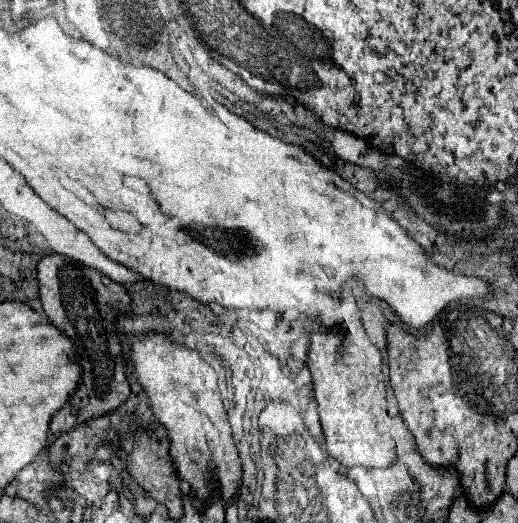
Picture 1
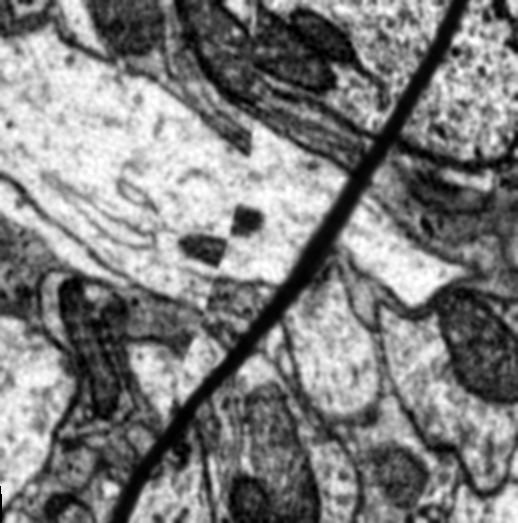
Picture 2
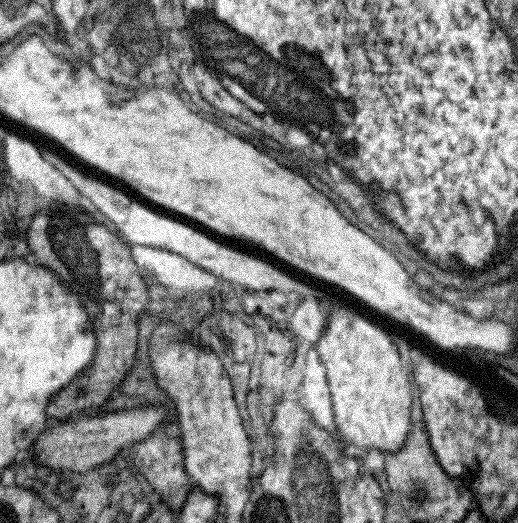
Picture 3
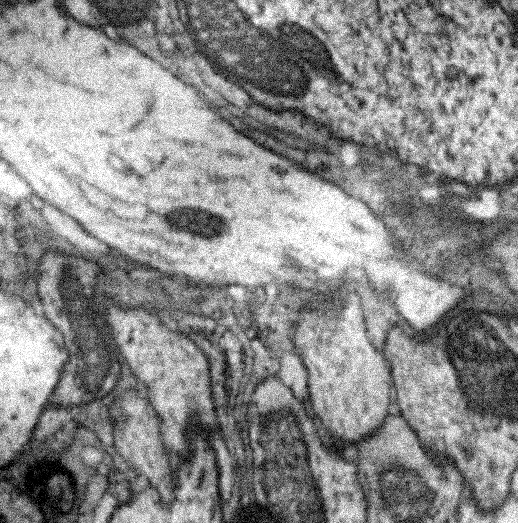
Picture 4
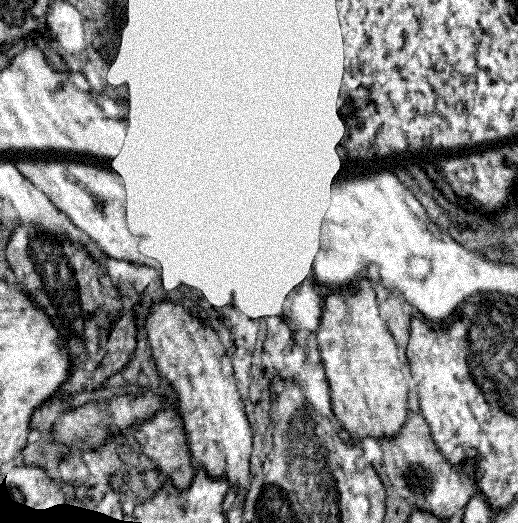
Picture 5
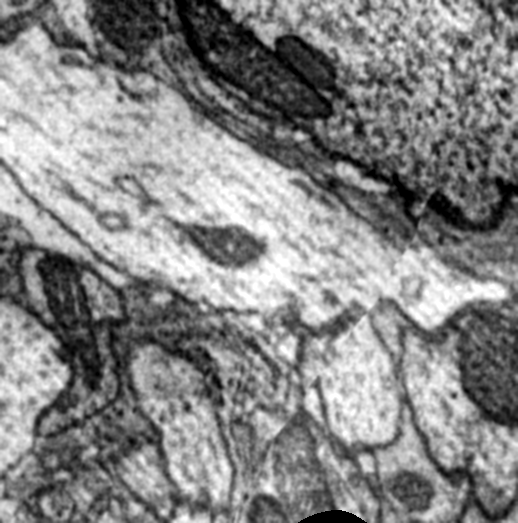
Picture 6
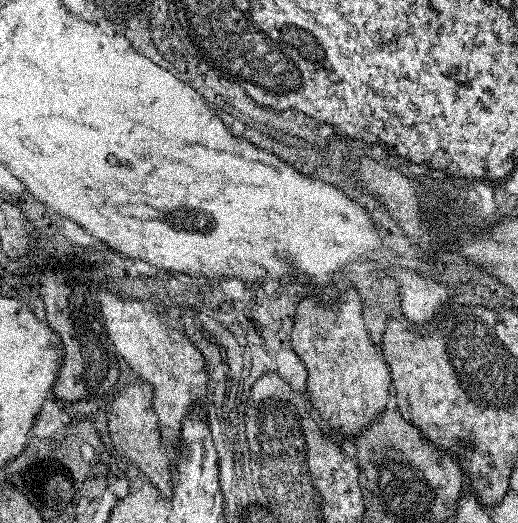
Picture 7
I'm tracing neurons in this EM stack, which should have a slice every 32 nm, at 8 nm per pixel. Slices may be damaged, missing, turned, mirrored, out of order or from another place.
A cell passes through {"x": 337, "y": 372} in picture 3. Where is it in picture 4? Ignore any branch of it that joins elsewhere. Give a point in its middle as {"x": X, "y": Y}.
{"x": 349, "y": 379}

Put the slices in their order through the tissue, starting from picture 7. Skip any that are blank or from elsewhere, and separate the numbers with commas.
7, 4, 2, 1, 6, 5, 3

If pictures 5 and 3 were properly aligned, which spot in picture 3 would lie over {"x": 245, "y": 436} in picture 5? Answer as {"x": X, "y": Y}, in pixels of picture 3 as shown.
{"x": 242, "y": 448}

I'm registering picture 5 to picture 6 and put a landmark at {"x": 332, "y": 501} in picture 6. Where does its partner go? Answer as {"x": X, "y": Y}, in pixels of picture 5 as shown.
{"x": 337, "y": 485}

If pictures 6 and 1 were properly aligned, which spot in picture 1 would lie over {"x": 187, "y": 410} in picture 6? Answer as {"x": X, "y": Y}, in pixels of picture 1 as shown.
{"x": 200, "y": 411}

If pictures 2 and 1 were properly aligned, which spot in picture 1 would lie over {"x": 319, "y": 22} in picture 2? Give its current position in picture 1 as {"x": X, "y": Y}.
{"x": 297, "y": 21}

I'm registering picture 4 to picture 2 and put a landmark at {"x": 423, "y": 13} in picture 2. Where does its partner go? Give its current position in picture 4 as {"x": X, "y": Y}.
{"x": 402, "y": 21}

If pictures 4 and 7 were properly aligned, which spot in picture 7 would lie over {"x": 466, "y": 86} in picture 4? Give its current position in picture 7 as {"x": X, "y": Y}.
{"x": 466, "y": 86}

